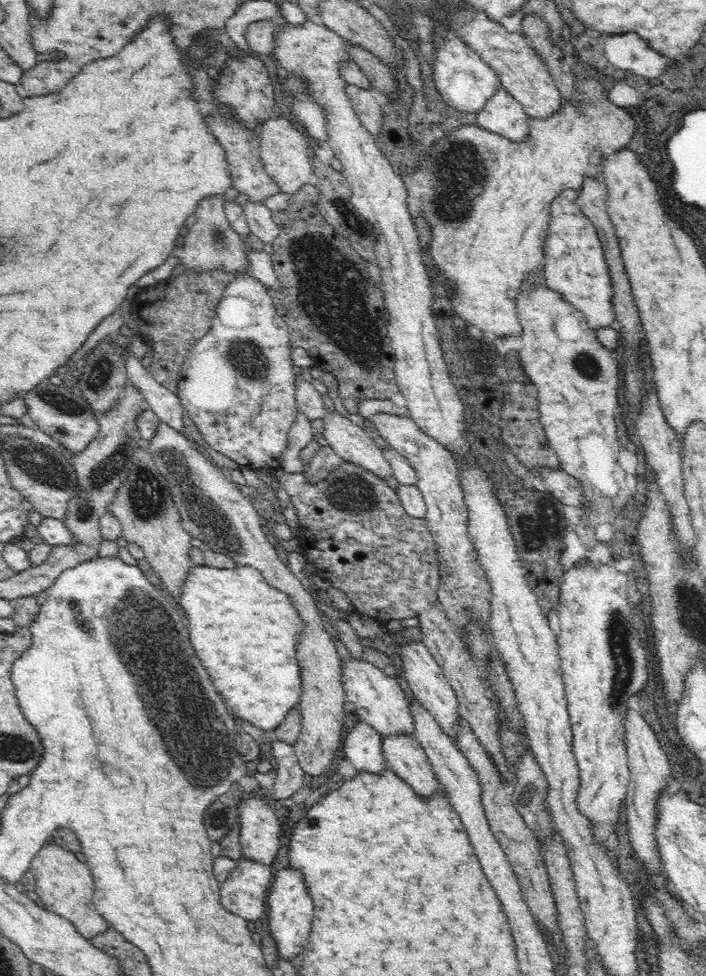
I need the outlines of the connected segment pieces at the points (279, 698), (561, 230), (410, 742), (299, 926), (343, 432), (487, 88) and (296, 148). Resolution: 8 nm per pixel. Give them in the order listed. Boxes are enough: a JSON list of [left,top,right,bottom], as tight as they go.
[[180,564,302,736],[544,189,616,331],[382,734,443,796],[267,868,312,960],[322,410,393,479],[433,37,501,115],[259,117,312,195]]

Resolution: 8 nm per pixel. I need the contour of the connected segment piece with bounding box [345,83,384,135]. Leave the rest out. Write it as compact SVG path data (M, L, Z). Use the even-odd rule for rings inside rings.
M345 83L346 94L350 97L351 105L362 121L363 126L372 135L378 135L383 126L381 101L372 89L365 89Z

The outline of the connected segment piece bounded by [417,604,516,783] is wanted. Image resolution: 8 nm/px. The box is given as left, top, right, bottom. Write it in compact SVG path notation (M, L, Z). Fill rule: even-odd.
M437 604L430 606L430 610L426 610L426 614L418 614L417 618L420 622L419 628L424 636L421 641L433 655L436 663L441 666L447 682L456 693L459 702L459 714L471 726L475 736L478 737L479 744L487 750L488 756L494 762L503 780L515 783L515 773L510 770L509 764L506 763L505 754L502 753L501 738L498 736L498 711L494 710L490 698L486 696L486 686L482 683L477 665L466 649L466 643L461 640L458 631L450 627L450 622L446 620L446 614L442 614L442 606Z

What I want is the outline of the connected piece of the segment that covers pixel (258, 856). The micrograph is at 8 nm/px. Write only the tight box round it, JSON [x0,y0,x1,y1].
[238,794,280,864]

